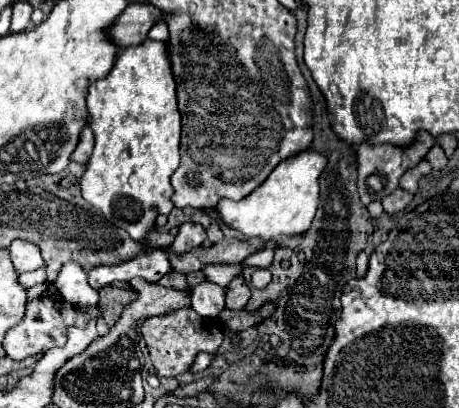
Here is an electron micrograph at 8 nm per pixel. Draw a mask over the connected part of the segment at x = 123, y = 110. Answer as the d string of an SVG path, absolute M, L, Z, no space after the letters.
M145 40L135 48L121 50L113 70L103 80L89 86L87 110L91 116L91 128L95 132L95 148L79 180L81 194L89 204L99 208L111 224L129 232L133 240L145 238L145 234L155 226L155 218L159 214L167 216L173 210L173 186L169 178L179 164L181 130L181 114L177 112L175 100L175 80L169 72L169 60L165 60L165 44L155 40Z

